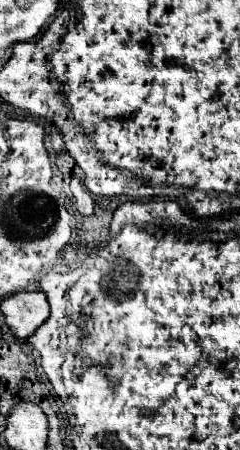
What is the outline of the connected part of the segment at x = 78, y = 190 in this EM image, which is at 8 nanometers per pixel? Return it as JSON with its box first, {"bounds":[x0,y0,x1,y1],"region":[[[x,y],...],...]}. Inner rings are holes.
{"bounds":[71,178,93,216],"region":[[[73,178],[71,180],[71,192],[73,192],[73,198],[77,202],[77,210],[85,216],[93,214],[93,196],[89,194],[89,190],[81,184],[79,178]]]}

